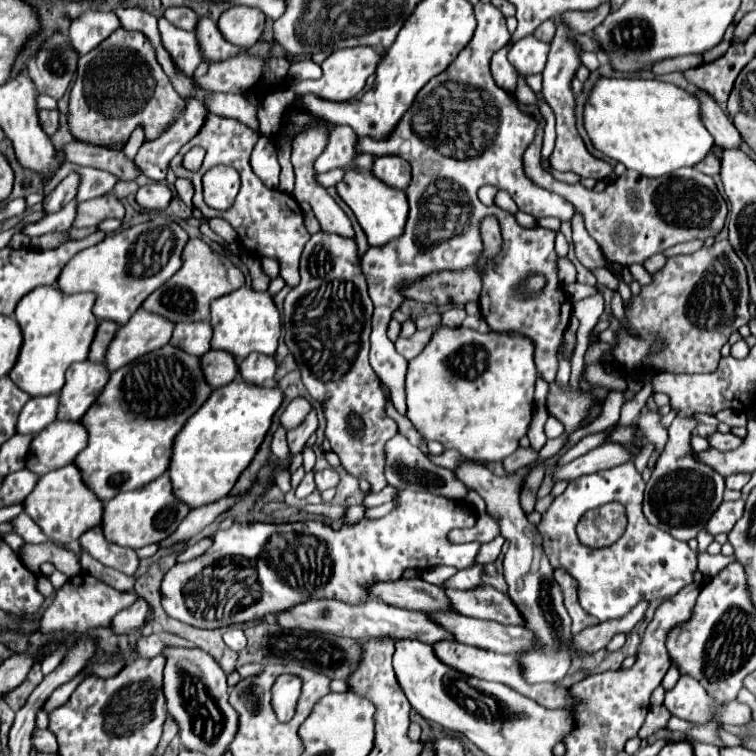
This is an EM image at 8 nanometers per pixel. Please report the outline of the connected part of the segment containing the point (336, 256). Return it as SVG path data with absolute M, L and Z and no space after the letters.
M317 232L303 248L299 270L301 270L301 282L285 298L285 316L283 316L285 344L289 346L289 352L297 360L297 368L301 370L303 384L307 386L311 398L323 402L323 410L327 418L325 436L331 444L331 450L339 456L341 465L349 474L358 480L367 480L371 492L379 492L387 485L383 448L387 440L395 436L397 424L385 412L387 400L381 390L381 380L377 378L375 370L369 366L369 358L367 358L369 334L349 330L349 326L355 324L371 324L371 314L373 314L373 304L367 294L367 282L359 264L357 244L353 238L343 240L343 236L335 236L331 232Z

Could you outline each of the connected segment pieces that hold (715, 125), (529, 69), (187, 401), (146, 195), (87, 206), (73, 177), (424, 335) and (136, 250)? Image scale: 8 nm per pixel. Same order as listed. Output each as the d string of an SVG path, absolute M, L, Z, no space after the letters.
M701 94L701 118L711 136L715 138L715 144L719 148L741 148L743 138L739 136L739 130L731 122L731 118L713 102L711 96Z
M525 36L523 40L517 40L509 50L509 62L519 74L539 74L545 68L547 52L549 44L535 40L533 36Z
M171 344L163 346L157 352L149 352L147 356L137 358L135 362L113 372L107 386L103 388L103 394L99 394L99 400L85 412L81 420L83 428L89 434L89 440L85 450L79 452L75 466L81 470L87 486L91 486L91 492L95 492L95 496L105 502L121 492L131 492L143 488L151 480L157 480L169 468L173 438L209 398L211 390L213 388L203 380L199 358L189 356Z
M153 182L153 184L141 186L135 194L137 204L147 210L165 210L171 198L173 198L173 192L165 182Z
M99 196L93 200L81 202L77 206L77 216L75 216L73 228L97 226L99 222L103 222L107 218L123 220L123 216L125 216L125 208L123 208L121 200L117 200L115 196Z
M77 172L69 174L67 178L63 178L63 180L59 182L59 186L43 200L43 208L45 208L49 214L61 210L65 204L69 204L69 202L77 196L79 182L81 182L81 176L79 176Z
M435 328L421 330L421 332L413 334L411 338L401 338L401 336L399 336L399 338L397 338L397 342L395 342L397 352L399 352L399 354L403 354L407 360L415 358L415 356L421 352L421 348L423 348L423 346L429 342L429 338L431 338L433 330L435 330Z
M155 218L151 222L119 230L105 236L99 244L77 252L59 274L55 286L61 292L67 292L67 296L95 292L97 300L93 312L97 320L115 320L117 324L125 324L143 300L181 268L181 250L187 240L187 232L169 218Z

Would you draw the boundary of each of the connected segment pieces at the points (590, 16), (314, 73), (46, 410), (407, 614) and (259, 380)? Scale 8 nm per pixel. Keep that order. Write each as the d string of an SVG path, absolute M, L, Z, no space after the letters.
M601 4L593 12L565 12L561 14L561 20L579 34L591 34L597 24L605 20L605 16L611 12L611 4Z
M305 58L290 66L288 76L293 83L305 79L318 79L322 75L321 66L314 63L311 58Z
M57 394L51 396L37 396L31 398L17 420L17 434L31 434L35 436L37 432L41 432L43 428L47 428L53 420L55 420L55 412L57 412Z
M369 598L367 602L359 606L349 606L337 600L307 600L305 604L293 606L287 612L279 614L279 624L285 628L301 628L307 632L319 632L319 634L333 634L343 638L355 638L355 640L367 640L367 638L379 638L379 636L393 636L399 638L417 638L421 642L435 644L439 640L455 640L451 632L447 632L441 624L437 624L431 616L407 608L395 608L391 604L383 604L383 600Z
M257 352L247 356L247 360L239 362L241 378L255 386L263 386L267 380L271 380L275 376L275 368L277 368L277 364L271 356L263 356Z

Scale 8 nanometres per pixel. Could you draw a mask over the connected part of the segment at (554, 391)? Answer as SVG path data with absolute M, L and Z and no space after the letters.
M555 382L549 386L547 408L553 416L557 416L563 422L565 432L573 432L579 428L581 420L587 416L591 402L593 398L589 394L583 394L581 390L571 392L569 386L561 390Z

